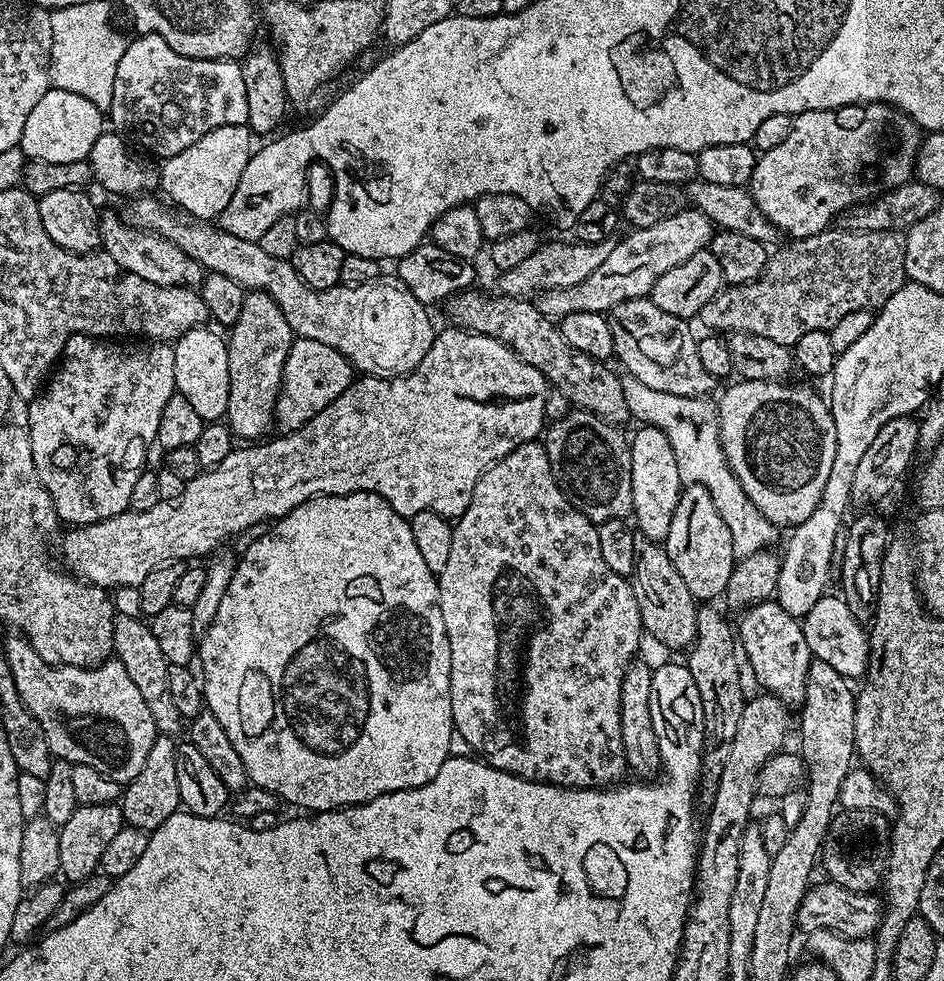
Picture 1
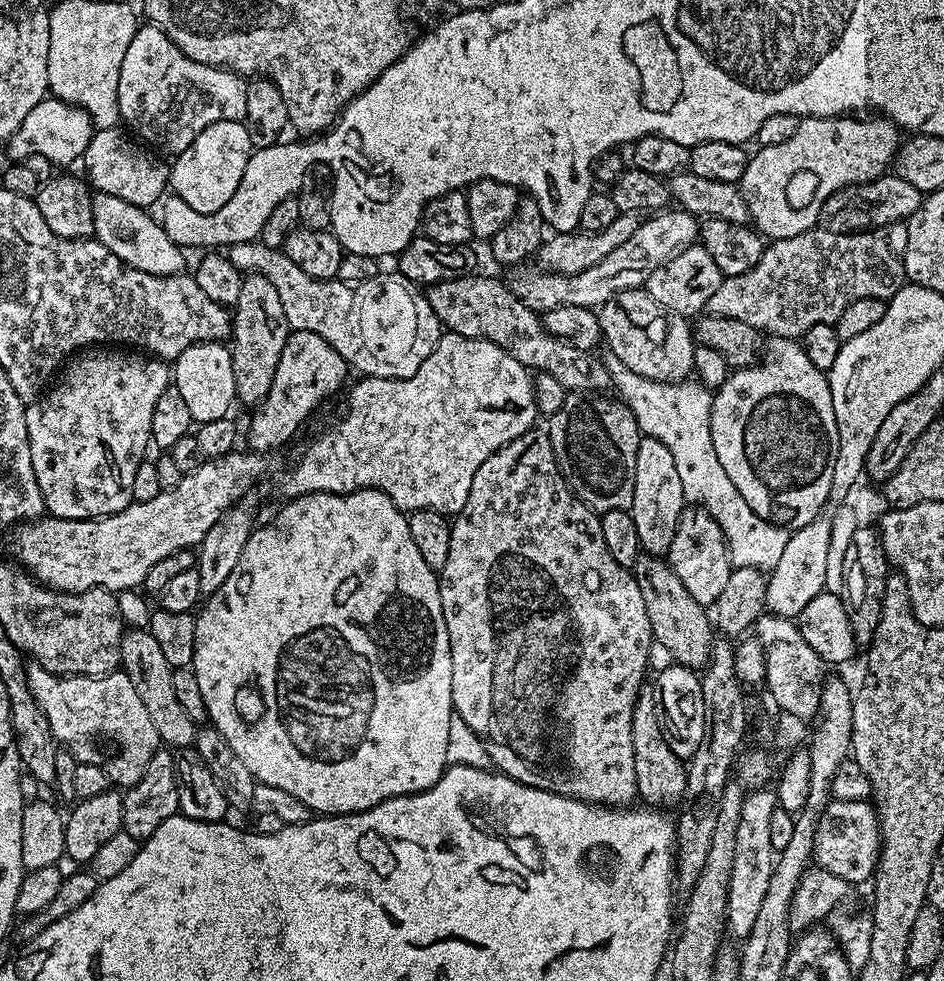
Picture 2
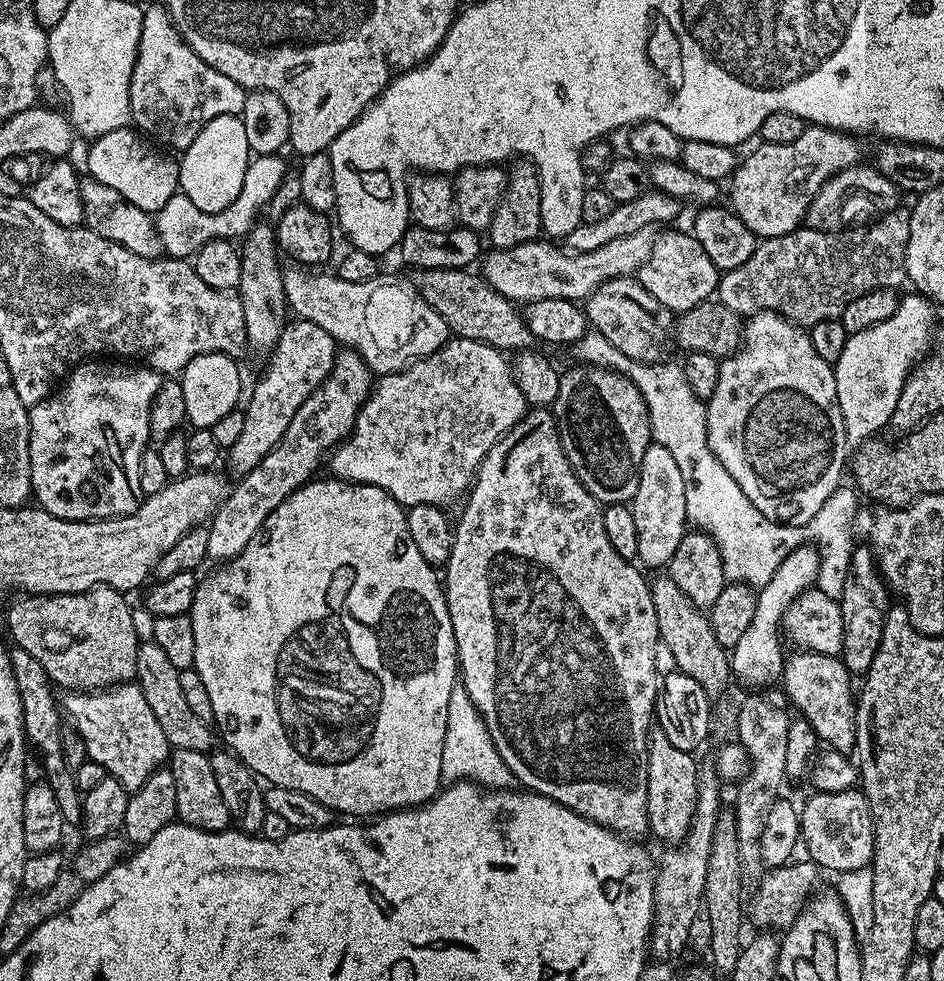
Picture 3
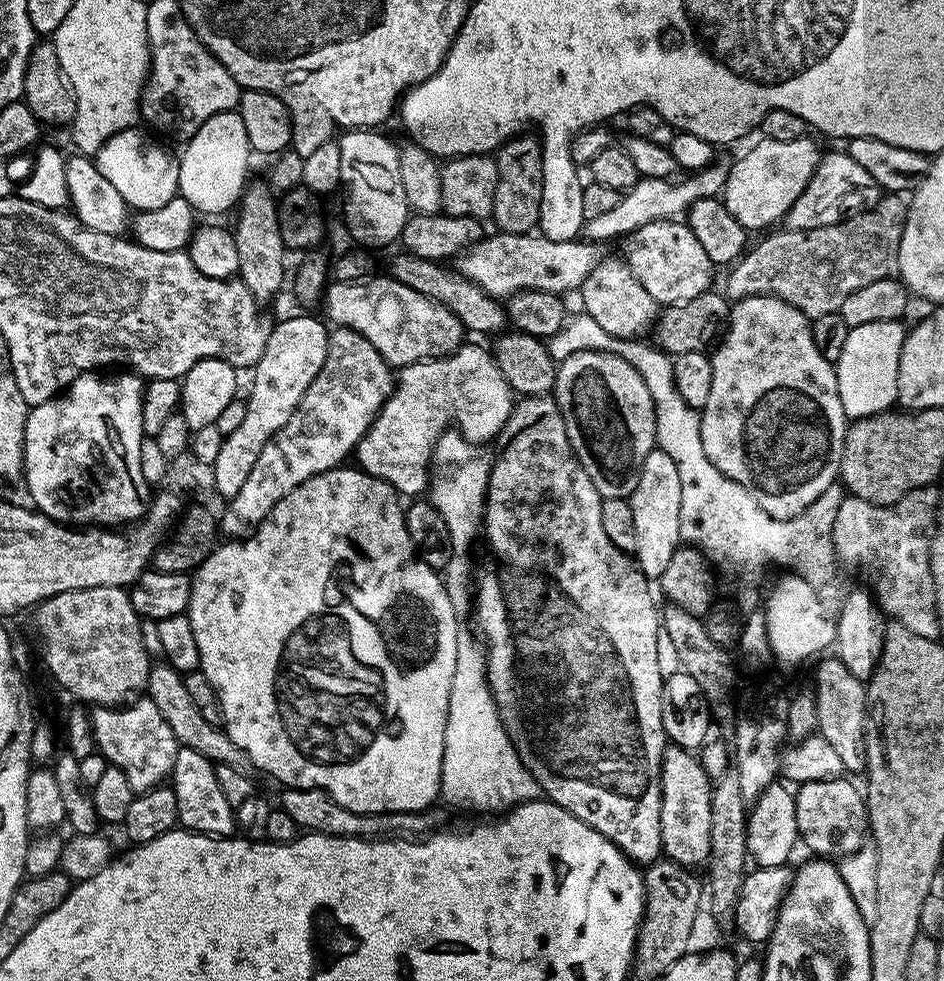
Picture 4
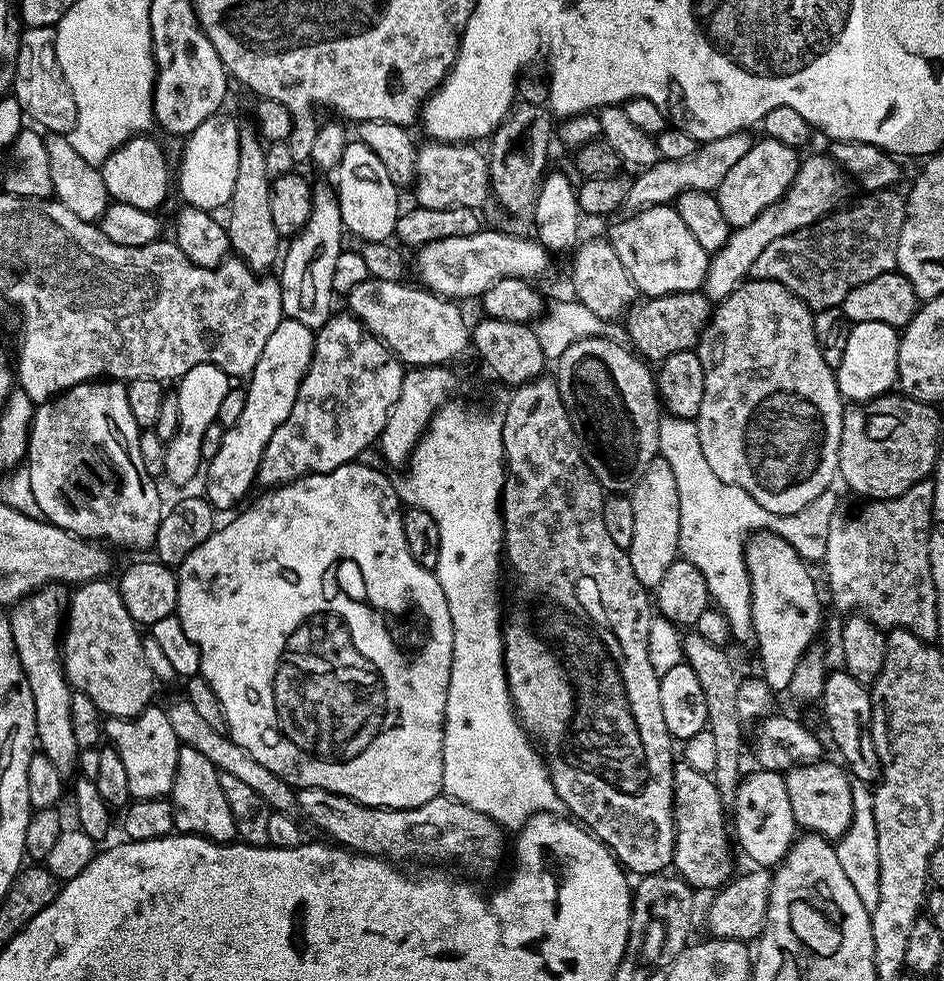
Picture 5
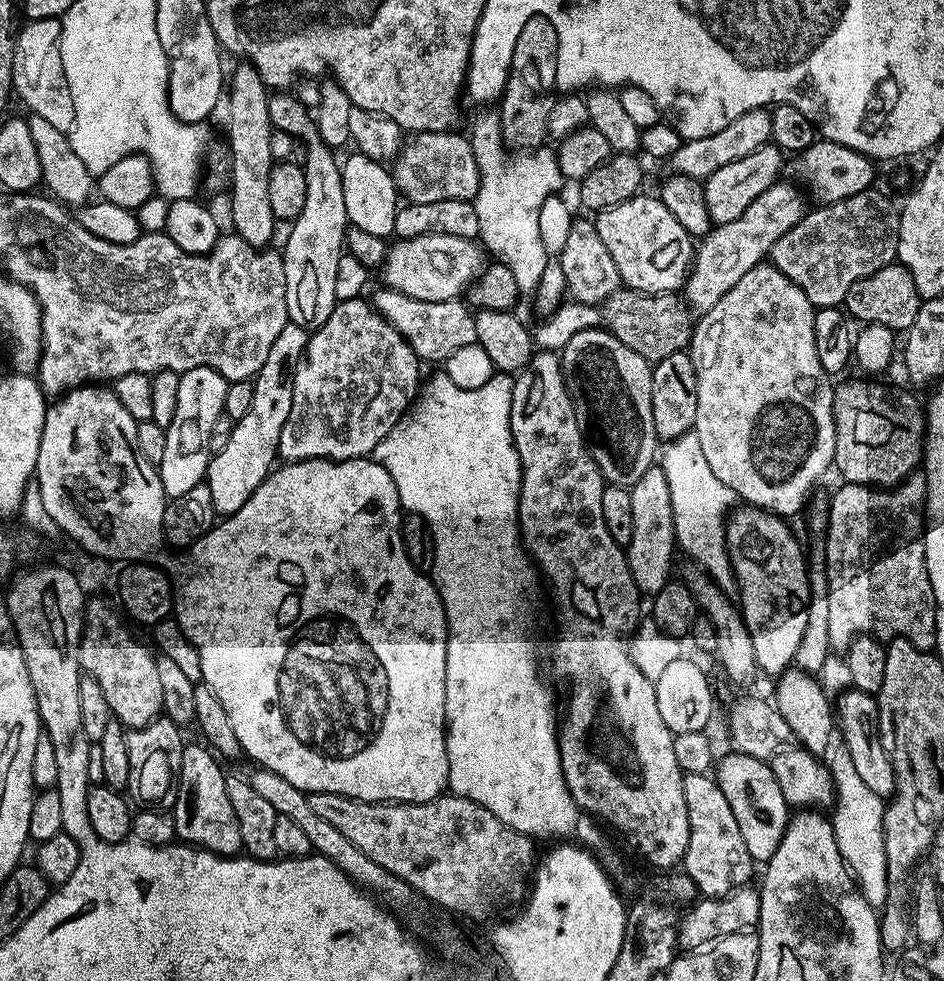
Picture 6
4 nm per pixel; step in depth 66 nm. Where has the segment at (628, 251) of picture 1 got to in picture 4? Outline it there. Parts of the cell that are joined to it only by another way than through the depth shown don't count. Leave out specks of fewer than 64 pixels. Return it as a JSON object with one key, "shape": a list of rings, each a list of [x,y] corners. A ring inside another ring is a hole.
{"shape":[[[497,231],[495,235],[485,235],[473,248],[469,248],[455,261],[455,271],[497,298],[507,298],[522,290],[575,293],[582,282],[586,282],[590,270],[594,270],[594,266],[598,266],[598,262],[606,256],[603,243],[585,242],[580,238],[554,242],[532,232],[510,234]]]}

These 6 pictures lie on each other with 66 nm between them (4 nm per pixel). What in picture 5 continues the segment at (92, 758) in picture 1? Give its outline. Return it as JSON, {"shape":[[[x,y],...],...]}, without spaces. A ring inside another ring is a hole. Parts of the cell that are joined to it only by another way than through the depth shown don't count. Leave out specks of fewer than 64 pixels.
{"shape":[[[149,706],[136,716],[109,719],[102,728],[107,743],[116,749],[118,758],[126,765],[132,800],[159,800],[172,794],[182,745],[170,726],[167,711],[156,707]]]}

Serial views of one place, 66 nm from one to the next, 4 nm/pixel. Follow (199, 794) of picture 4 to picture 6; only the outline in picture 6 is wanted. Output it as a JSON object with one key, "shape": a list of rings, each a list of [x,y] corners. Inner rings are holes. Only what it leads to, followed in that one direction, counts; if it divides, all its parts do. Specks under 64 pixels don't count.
{"shape":[[[188,742],[182,750],[180,775],[176,781],[176,803],[170,809],[176,834],[183,843],[191,844],[194,848],[205,848],[207,852],[219,856],[235,856],[243,849],[244,843],[242,834],[238,834],[238,818],[234,818],[234,806],[230,806],[230,798],[226,794],[226,772],[225,769],[220,769],[221,761],[214,755],[212,748],[200,744]]]}

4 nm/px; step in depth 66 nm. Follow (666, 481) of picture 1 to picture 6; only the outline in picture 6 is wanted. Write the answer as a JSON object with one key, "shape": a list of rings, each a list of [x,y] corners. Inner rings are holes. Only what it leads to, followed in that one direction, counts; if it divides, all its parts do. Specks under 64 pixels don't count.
{"shape":[[[653,466],[646,470],[646,474],[642,474],[642,478],[638,478],[638,482],[632,485],[630,491],[632,494],[630,506],[634,510],[634,534],[626,546],[630,574],[641,593],[655,594],[658,590],[662,590],[662,586],[669,584],[671,576],[668,575],[672,572],[672,551],[675,553],[678,548],[674,514],[670,510],[670,485],[666,483],[664,471],[659,466]]]}

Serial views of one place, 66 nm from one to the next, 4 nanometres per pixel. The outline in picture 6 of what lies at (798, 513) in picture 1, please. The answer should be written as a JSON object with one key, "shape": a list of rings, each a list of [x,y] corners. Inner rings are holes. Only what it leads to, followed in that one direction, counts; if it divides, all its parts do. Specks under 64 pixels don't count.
{"shape":[[[770,262],[742,274],[711,310],[695,321],[690,355],[698,374],[698,414],[694,429],[706,463],[745,505],[792,518],[813,495],[816,483],[833,467],[836,449],[833,377],[818,362],[814,346],[816,309],[782,270]]]}

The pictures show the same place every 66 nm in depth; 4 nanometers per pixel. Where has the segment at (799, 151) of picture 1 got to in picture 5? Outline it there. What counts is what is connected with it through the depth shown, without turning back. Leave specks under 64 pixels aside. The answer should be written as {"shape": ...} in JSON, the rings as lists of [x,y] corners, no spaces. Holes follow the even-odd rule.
{"shape":[[[767,138],[757,139],[752,149],[726,173],[726,178],[722,178],[714,193],[730,227],[735,230],[746,226],[746,222],[754,222],[754,218],[758,218],[766,206],[778,202],[794,182],[800,161],[797,149]]]}

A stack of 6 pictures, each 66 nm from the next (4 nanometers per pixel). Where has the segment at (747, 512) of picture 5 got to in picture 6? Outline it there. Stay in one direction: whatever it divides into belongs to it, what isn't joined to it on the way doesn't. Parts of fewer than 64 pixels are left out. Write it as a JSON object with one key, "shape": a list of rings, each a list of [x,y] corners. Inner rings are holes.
{"shape":[[[695,431],[682,434],[677,440],[667,441],[659,453],[658,466],[666,474],[666,483],[670,485],[670,510],[674,514],[679,551],[684,551],[696,563],[695,567],[722,591],[735,593],[736,575],[732,569],[732,559],[728,557],[726,542],[726,521],[738,500],[734,490],[720,481],[714,470],[710,470]]]}

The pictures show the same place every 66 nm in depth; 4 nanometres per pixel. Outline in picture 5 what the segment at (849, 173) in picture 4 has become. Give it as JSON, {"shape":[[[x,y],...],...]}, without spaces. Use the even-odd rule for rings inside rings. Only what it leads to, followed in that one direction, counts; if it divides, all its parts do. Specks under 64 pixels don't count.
{"shape":[[[805,155],[786,194],[782,194],[778,202],[766,206],[766,210],[762,210],[762,214],[758,214],[754,222],[746,222],[746,226],[733,230],[726,246],[711,253],[702,289],[704,295],[713,302],[725,300],[737,286],[744,283],[752,271],[754,262],[758,262],[758,254],[762,254],[762,250],[766,250],[766,246],[770,246],[774,238],[794,234],[794,230],[802,230],[841,207],[846,200],[844,195],[848,192],[848,184],[850,185],[848,173],[832,161],[831,155]]]}

